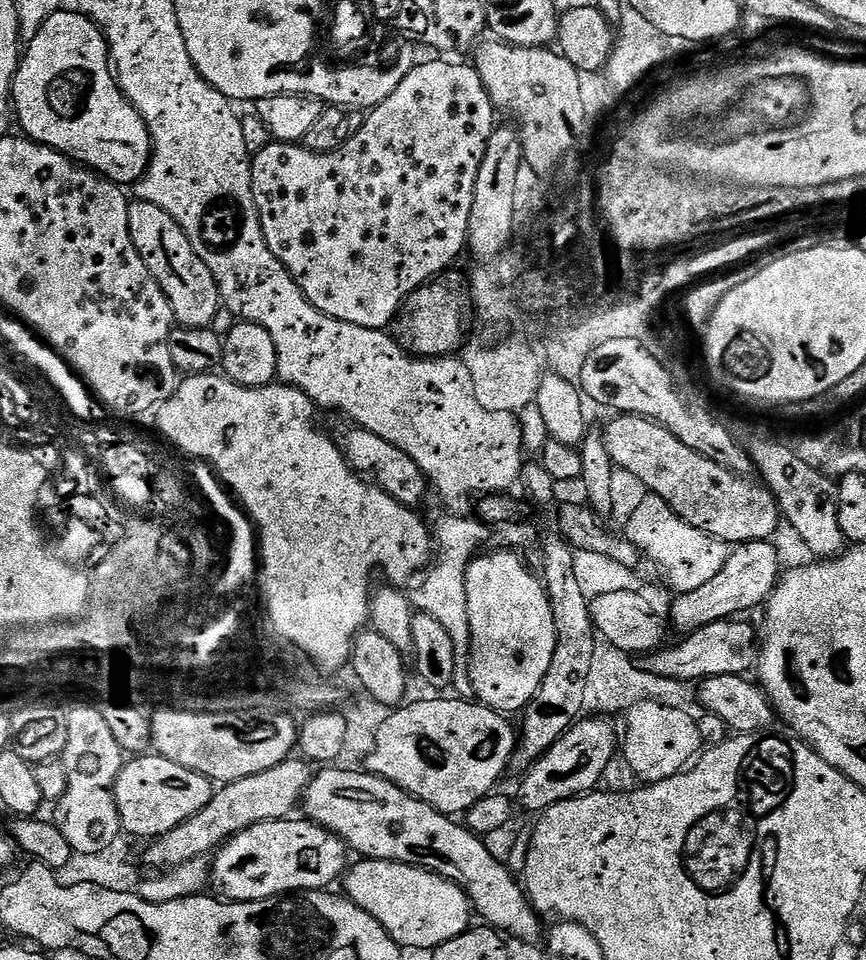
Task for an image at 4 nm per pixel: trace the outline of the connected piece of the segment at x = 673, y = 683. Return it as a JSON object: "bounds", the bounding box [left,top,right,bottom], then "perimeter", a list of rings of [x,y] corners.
{"bounds":[585,637,707,721],"perimeter":[[[599,637],[594,646],[593,661],[590,662],[589,677],[586,680],[585,711],[591,710],[621,710],[627,712],[642,701],[656,701],[671,709],[682,709],[692,720],[703,721],[707,710],[699,700],[697,689],[688,682],[672,679],[657,674],[651,669],[642,670],[631,660],[631,655],[620,651],[604,637]]]}

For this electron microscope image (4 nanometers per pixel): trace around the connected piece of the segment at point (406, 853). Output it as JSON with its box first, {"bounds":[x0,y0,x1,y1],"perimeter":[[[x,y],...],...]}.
{"bounds":[302,766,540,944],"perimeter":[[[328,766],[317,771],[304,791],[302,812],[307,819],[319,828],[332,832],[353,853],[370,860],[393,860],[399,864],[409,864],[415,868],[425,868],[427,872],[438,874],[450,882],[454,882],[462,889],[466,889],[468,899],[472,901],[475,915],[480,916],[485,925],[495,928],[497,932],[513,941],[525,940],[532,944],[540,936],[540,920],[532,901],[528,899],[523,887],[518,883],[517,877],[508,868],[507,863],[487,850],[481,837],[474,835],[467,826],[460,824],[459,819],[439,812],[434,806],[414,798],[408,792],[380,776],[373,776],[367,770],[347,772],[337,766]]]}

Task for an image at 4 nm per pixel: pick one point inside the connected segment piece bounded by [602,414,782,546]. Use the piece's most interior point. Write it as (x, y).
(726, 506)

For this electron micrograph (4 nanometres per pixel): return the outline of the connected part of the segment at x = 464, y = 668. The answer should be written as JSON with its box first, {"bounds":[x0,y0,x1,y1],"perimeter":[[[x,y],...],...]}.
{"bounds":[407,516,490,700],"perimeter":[[[444,516],[434,524],[434,548],[438,555],[434,562],[415,577],[416,588],[407,589],[408,600],[419,614],[430,614],[454,641],[454,678],[451,691],[461,700],[476,700],[476,691],[470,682],[468,658],[472,655],[470,634],[470,606],[466,606],[466,570],[471,560],[481,551],[480,543],[490,532],[489,525],[479,519],[467,520],[464,516]]]}

